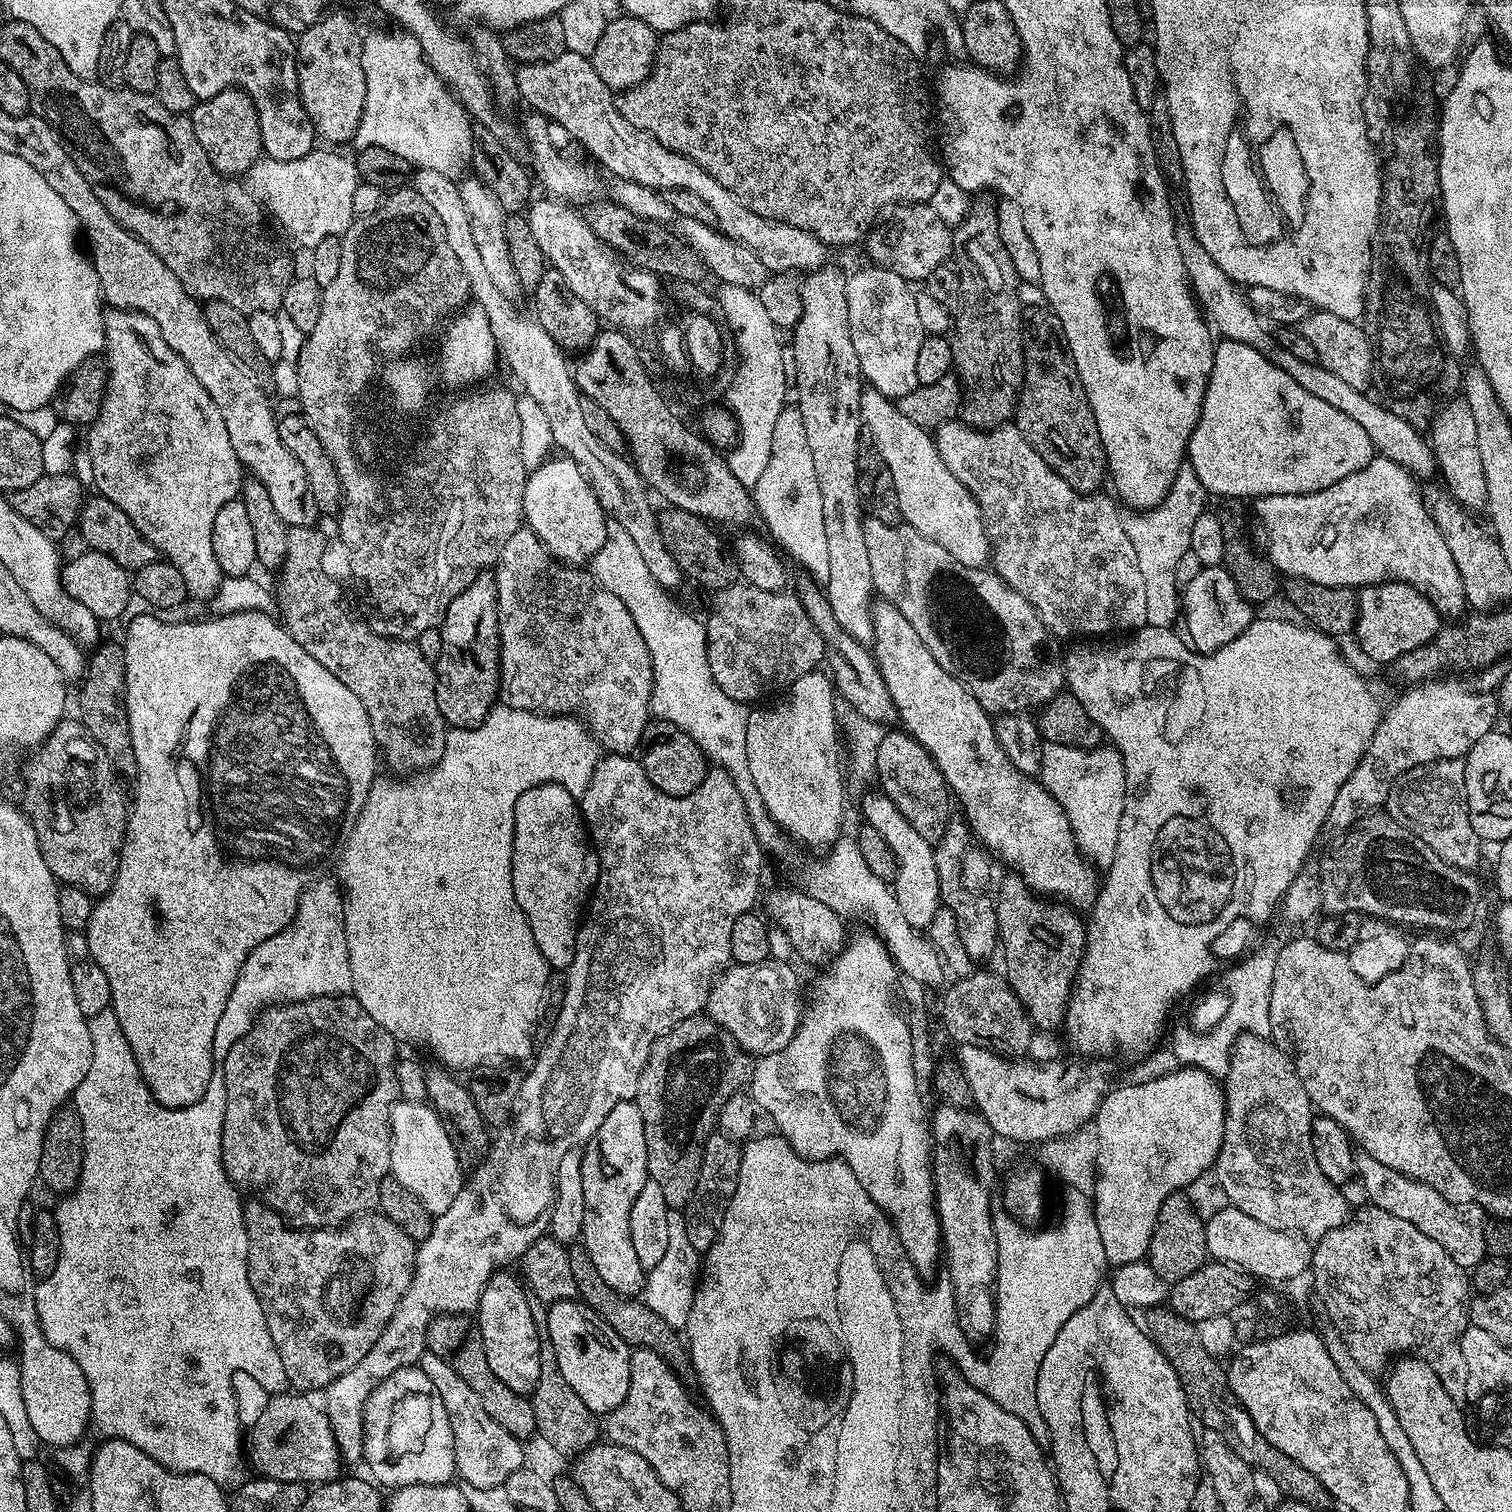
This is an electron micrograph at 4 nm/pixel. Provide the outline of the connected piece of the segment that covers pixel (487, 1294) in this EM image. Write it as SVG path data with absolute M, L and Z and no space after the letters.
M496 1270L482 1290L480 1305L474 1313L475 1323L482 1334L482 1346L486 1346L486 1362L494 1375L506 1382L510 1390L528 1396L538 1386L538 1374L542 1367L540 1335L530 1314L528 1292L521 1281L511 1276L508 1270Z

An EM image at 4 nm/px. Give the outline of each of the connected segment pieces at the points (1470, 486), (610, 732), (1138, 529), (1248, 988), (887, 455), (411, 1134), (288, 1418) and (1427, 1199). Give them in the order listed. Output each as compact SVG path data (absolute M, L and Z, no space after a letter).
M1462 394L1447 401L1445 406L1446 409L1439 409L1435 413L1428 428L1428 438L1439 475L1442 474L1449 495L1455 498L1462 508L1470 512L1483 511L1488 502L1486 474L1482 470L1482 458L1479 457L1478 428L1473 411Z
M527 526L510 534L494 565L495 572L494 611L500 653L499 703L527 712L574 716L586 725L596 743L609 753L635 753L635 748L637 751L641 747L650 724L652 659L622 598L610 594L610 590L602 587L591 571L549 556L544 550L544 543Z
M1187 460L1179 467L1178 474L1175 475L1170 491L1160 504L1150 509L1136 510L1127 513L1123 517L1123 529L1134 549L1134 554L1138 559L1138 570L1145 583L1146 595L1146 618L1147 625L1151 628L1173 629L1176 618L1180 615L1180 588L1176 586L1176 572L1184 556L1190 552L1190 537L1195 521L1207 509L1208 495L1202 484L1198 481L1198 476L1194 473L1193 464Z
M1261 943L1244 959L1241 959L1226 976L1226 986L1230 994L1230 1004L1223 1017L1212 1031L1196 1031L1193 1027L1178 1028L1172 1036L1172 1052L1176 1061L1183 1067L1197 1067L1217 1080L1222 1080L1229 1073L1231 1047L1237 1037L1243 1034L1269 1037L1270 1026L1270 991L1273 990L1274 965L1277 962L1279 947Z
M873 388L865 389L861 393L860 417L867 435L868 432L870 434L870 442L878 446L878 454L882 454L884 466L890 470L890 478L894 478L894 490L898 490L898 506L903 523L918 534L930 538L930 542L938 542L938 546L942 546L942 550L947 550L949 554L954 554L954 558L962 566L984 568L990 560L988 532L984 528L984 512L970 494L970 490L966 490L966 486L962 486L962 482L958 482L958 478L950 474L946 462L942 462L938 454L931 433L912 423L889 397Z
M401 1099L393 1106L390 1162L391 1175L417 1196L428 1212L445 1212L450 1202L454 1202L462 1183L462 1165L442 1122L427 1103Z
M292 1394L296 1396L276 1396L272 1401L269 1402L268 1405L265 1406L264 1409L261 1410L260 1413L256 1416L256 1421L252 1424L252 1429L247 1429L246 1432L246 1456L252 1459L252 1464L257 1468L259 1475L261 1477L270 1479L270 1480L285 1480L286 1482L294 1482L295 1484L304 1484L305 1481L309 1485L319 1486L325 1483L326 1478L331 1477L333 1475L332 1468L328 1464L324 1464L324 1452L333 1451L336 1448L336 1439L332 1436L332 1427L330 1426L330 1422L328 1421L328 1413L325 1411L323 1407L320 1408L316 1404L311 1404L310 1401L307 1400L307 1395L304 1394Z
M1361 1151L1356 1157L1355 1175L1360 1176L1360 1184L1369 1196L1371 1203L1377 1208L1386 1210L1422 1230L1426 1238L1438 1242L1454 1262L1461 1266L1475 1266L1486 1259L1488 1247L1484 1241L1486 1227L1486 1213L1477 1204L1456 1204L1446 1199L1438 1190L1426 1186L1422 1182L1412 1180L1398 1170L1390 1170L1390 1166L1382 1166L1378 1158L1374 1158L1366 1151Z

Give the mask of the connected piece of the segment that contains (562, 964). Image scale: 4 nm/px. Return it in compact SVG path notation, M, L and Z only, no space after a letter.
M539 784L522 793L514 806L514 846L512 847L512 851L512 885L514 886L514 898L522 910L522 914L526 914L528 925L534 934L534 942L538 942L538 950L542 954L542 958L546 958L549 969L567 970L571 964L571 960L574 958L576 936L582 923L582 913L589 903L590 889L593 887L594 877L598 871L598 860L594 855L593 849L590 847L588 832L577 797L570 795L560 784Z

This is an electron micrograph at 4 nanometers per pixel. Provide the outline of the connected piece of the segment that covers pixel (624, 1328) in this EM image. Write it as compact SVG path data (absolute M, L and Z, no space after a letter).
M587 1256L582 1259L572 1259L571 1269L575 1278L579 1299L584 1301L585 1304L590 1305L611 1326L611 1329L628 1343L629 1347L654 1350L662 1356L663 1360L681 1378L686 1378L693 1373L694 1369L687 1345L681 1337L680 1339L678 1338L679 1333L674 1328L668 1326L662 1318L659 1318L654 1310L646 1306L641 1299L620 1295L616 1290L607 1286L603 1279L599 1278L598 1270L594 1269Z

